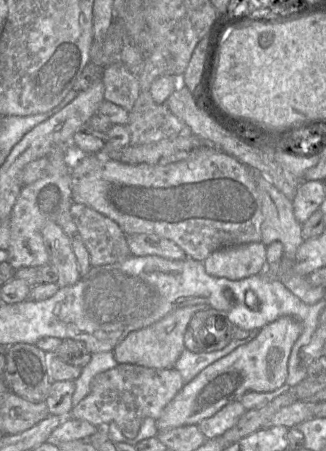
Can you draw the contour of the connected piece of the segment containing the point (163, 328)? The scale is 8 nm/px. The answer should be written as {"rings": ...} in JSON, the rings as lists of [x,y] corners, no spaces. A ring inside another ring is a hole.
{"rings":[[[192,305],[178,308],[156,323],[129,333],[113,349],[118,364],[136,364],[154,369],[165,369],[174,366],[181,352],[185,349],[184,334],[190,319],[197,312],[208,309],[206,305]]]}

